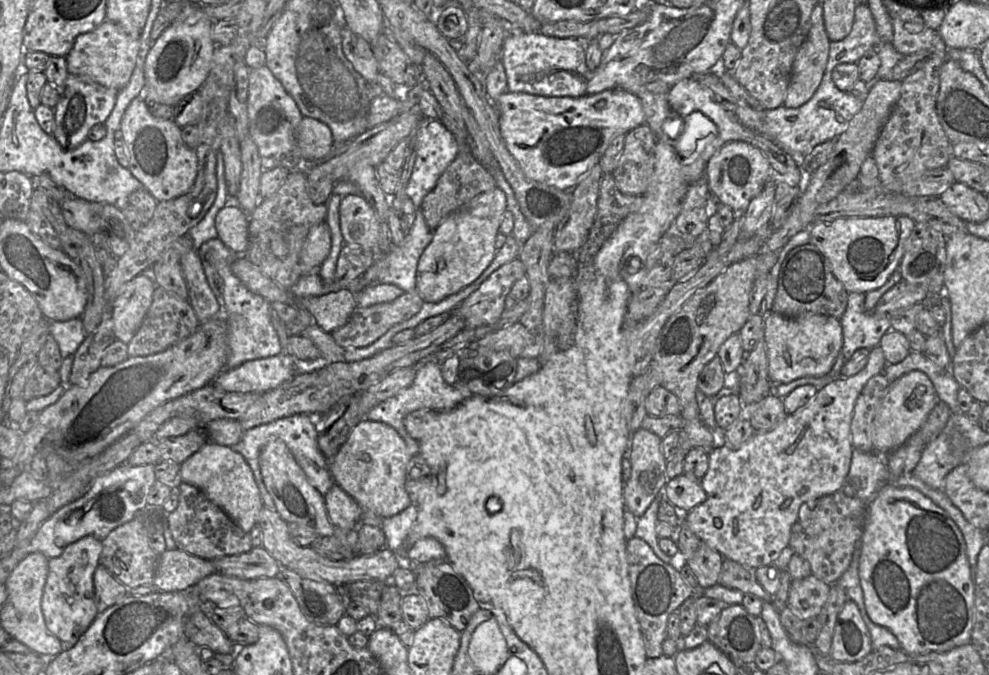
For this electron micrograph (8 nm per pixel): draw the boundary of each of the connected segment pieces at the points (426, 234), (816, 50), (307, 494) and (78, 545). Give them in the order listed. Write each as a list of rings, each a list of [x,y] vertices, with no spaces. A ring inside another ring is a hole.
[[[420,209],[415,211],[415,219],[410,231],[405,235],[403,242],[396,246],[390,245],[387,253],[381,254],[381,257],[363,275],[365,286],[373,284],[394,284],[400,287],[404,292],[416,291],[416,272],[420,256],[434,237],[434,230],[431,230],[423,217]]]
[[[818,3],[811,14],[808,35],[793,62],[790,83],[783,103],[785,107],[798,108],[812,98],[827,67],[830,42],[825,30],[823,7]]]
[[[271,438],[261,449],[259,466],[263,482],[275,503],[275,511],[287,523],[296,522],[312,528],[317,535],[335,536],[357,554],[357,531],[344,531],[336,528],[330,521],[324,502],[324,496],[313,487],[304,471],[296,462],[285,442],[279,438]]]
[[[85,536],[66,546],[60,556],[48,560],[41,609],[47,630],[61,641],[63,651],[77,643],[99,614],[95,602],[93,575],[99,565],[101,550],[101,540]]]

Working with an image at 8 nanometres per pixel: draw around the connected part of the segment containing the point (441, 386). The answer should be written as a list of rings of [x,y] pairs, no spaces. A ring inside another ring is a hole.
[[[426,361],[417,367],[415,379],[410,386],[375,406],[368,412],[365,419],[381,422],[394,428],[404,439],[409,454],[414,456],[419,454],[419,443],[407,433],[404,426],[404,418],[411,412],[421,409],[434,411],[452,410],[472,395],[471,392],[464,388],[455,388],[453,385],[448,385],[442,377],[440,363]]]

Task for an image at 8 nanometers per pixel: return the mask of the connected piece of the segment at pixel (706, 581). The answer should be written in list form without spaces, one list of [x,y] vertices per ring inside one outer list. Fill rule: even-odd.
[[[701,542],[700,547],[687,561],[696,576],[700,591],[719,583],[723,560],[724,557],[719,552]]]

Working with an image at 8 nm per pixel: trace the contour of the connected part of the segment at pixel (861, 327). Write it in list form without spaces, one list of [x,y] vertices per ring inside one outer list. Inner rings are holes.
[[[851,292],[848,294],[848,302],[847,307],[839,319],[842,326],[842,334],[843,334],[843,346],[842,349],[837,356],[833,367],[829,373],[822,377],[803,377],[796,380],[793,380],[789,383],[777,384],[774,386],[773,393],[780,398],[784,398],[790,392],[792,392],[795,388],[803,386],[803,385],[813,385],[817,389],[822,388],[828,383],[841,378],[840,372],[844,365],[844,363],[851,358],[851,356],[860,348],[869,348],[872,349],[879,345],[882,336],[889,330],[891,330],[891,324],[889,315],[875,315],[872,311],[865,311],[864,301],[865,301],[866,293],[856,293]]]

